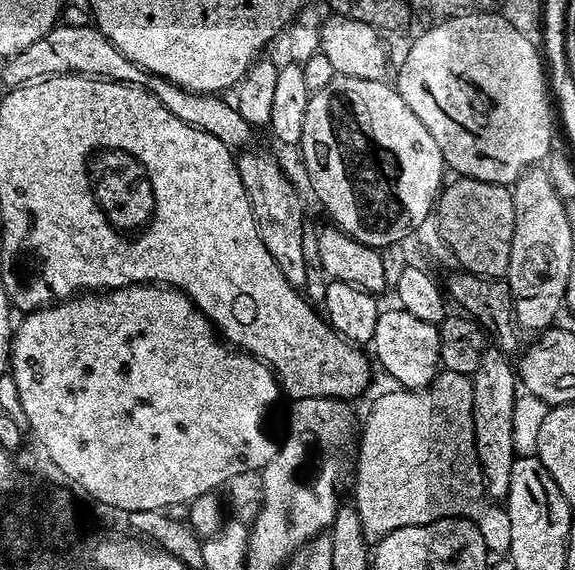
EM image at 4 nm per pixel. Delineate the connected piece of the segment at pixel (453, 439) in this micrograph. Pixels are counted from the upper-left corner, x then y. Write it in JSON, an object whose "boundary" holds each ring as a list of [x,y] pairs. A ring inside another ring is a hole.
{"boundary":[[[442,370],[434,377],[432,384],[423,389],[394,389],[379,396],[371,405],[365,421],[361,423],[357,448],[355,451],[355,459],[357,455],[357,469],[355,471],[355,498],[353,498],[354,507],[361,521],[362,533],[367,542],[376,543],[382,540],[386,534],[393,530],[398,530],[399,527],[409,526],[425,526],[427,523],[435,522],[440,518],[449,517],[466,517],[470,521],[476,523],[479,527],[481,536],[486,549],[492,554],[506,554],[510,547],[510,519],[509,513],[506,512],[504,506],[492,502],[488,496],[488,491],[485,486],[485,478],[481,471],[481,465],[478,462],[476,455],[476,447],[474,445],[474,427],[472,415],[472,381],[468,374],[459,372],[451,372]]]}

